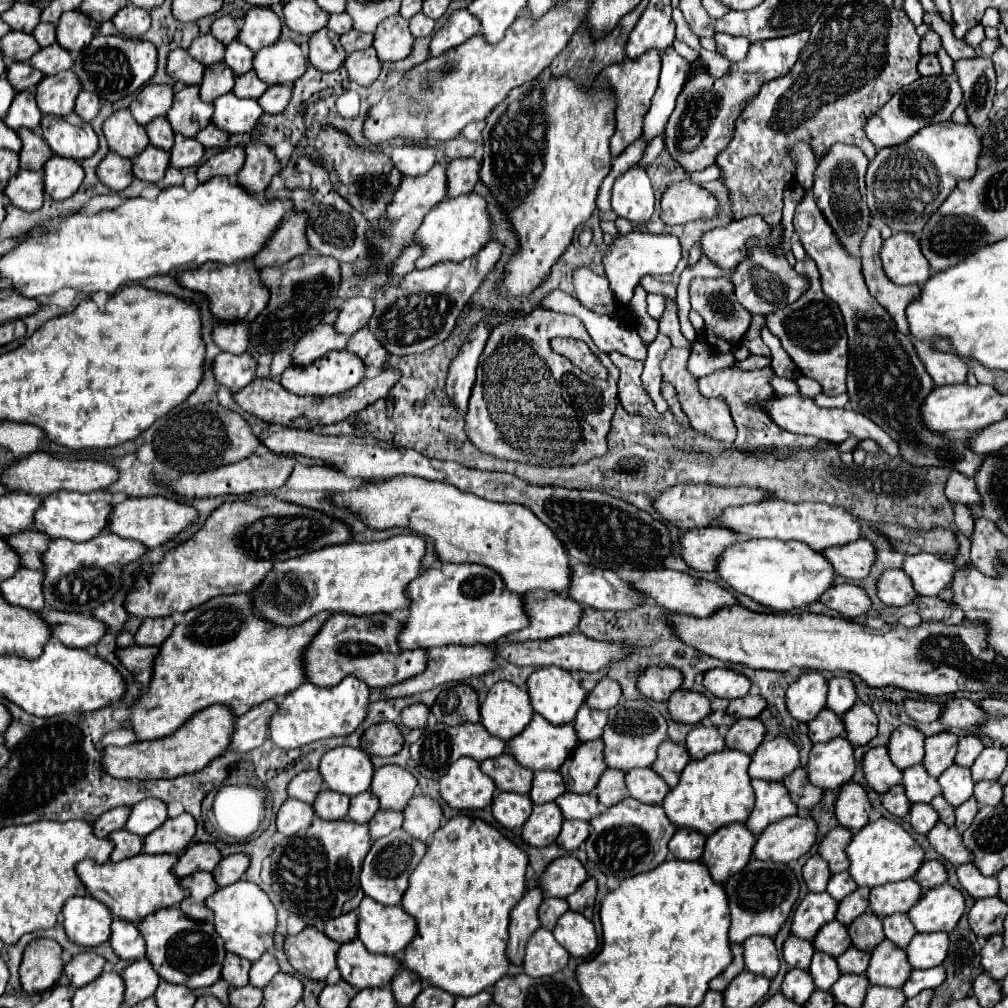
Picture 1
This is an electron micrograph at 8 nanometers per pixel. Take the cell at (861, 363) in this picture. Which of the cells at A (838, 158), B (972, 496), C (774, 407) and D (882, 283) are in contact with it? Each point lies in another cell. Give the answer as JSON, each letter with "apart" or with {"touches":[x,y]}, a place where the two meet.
{"A":{"touches":[832,228]},"B":{"touches":[963,473]},"C":{"touches":[876,425]},"D":{"touches":[880,303]}}

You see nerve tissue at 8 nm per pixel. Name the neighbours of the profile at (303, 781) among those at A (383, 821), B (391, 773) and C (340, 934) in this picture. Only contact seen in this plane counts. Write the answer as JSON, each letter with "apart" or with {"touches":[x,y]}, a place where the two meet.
{"A":"apart","B":"apart","C":"apart"}

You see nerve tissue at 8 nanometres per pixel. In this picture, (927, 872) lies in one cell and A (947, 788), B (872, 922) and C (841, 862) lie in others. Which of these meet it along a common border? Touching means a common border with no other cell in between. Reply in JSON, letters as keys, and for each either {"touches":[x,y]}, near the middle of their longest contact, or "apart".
{"A":"apart","B":"apart","C":"apart"}

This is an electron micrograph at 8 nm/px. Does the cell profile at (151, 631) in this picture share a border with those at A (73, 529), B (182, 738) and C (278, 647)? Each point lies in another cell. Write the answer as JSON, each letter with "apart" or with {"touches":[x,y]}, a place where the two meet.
{"A":"apart","B":"apart","C":{"touches":[168,636]}}

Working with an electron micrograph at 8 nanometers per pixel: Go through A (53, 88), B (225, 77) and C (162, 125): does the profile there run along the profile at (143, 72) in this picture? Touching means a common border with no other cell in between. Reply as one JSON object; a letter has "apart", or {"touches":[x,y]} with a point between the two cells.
{"A":{"touches":[77,78]},"B":"apart","C":"apart"}

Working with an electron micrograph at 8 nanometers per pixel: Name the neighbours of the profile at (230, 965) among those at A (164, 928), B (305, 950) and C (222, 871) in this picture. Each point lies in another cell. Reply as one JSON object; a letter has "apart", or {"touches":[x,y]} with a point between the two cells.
{"A":{"touches":[221,965]},"B":"apart","C":"apart"}

